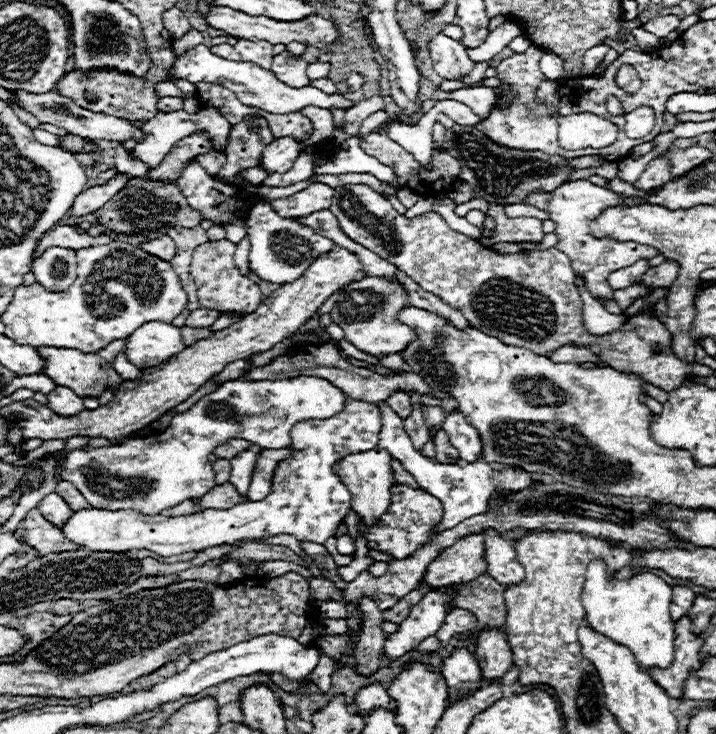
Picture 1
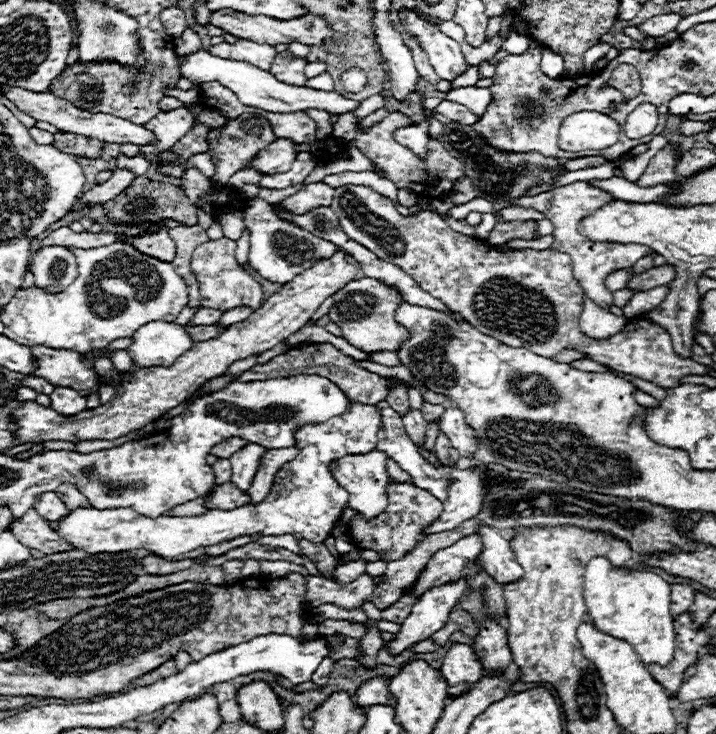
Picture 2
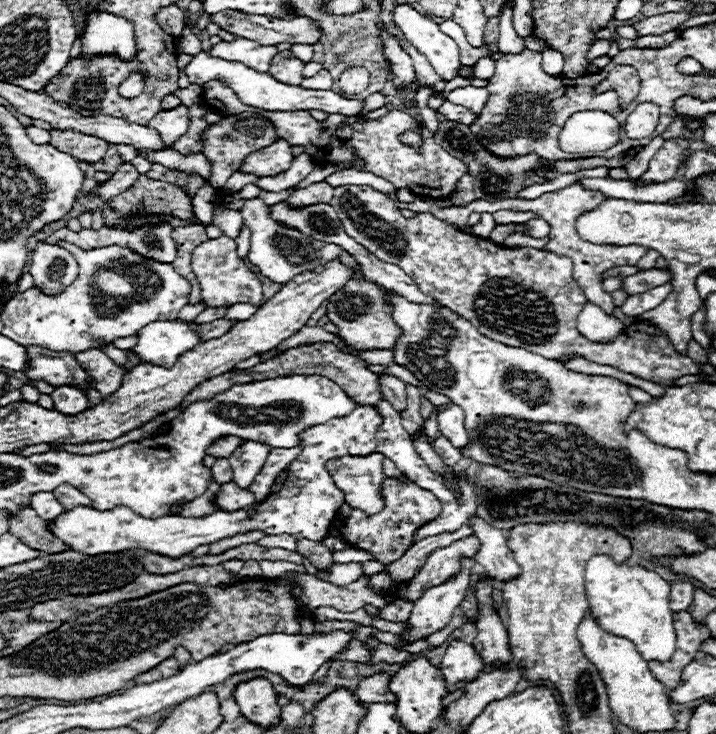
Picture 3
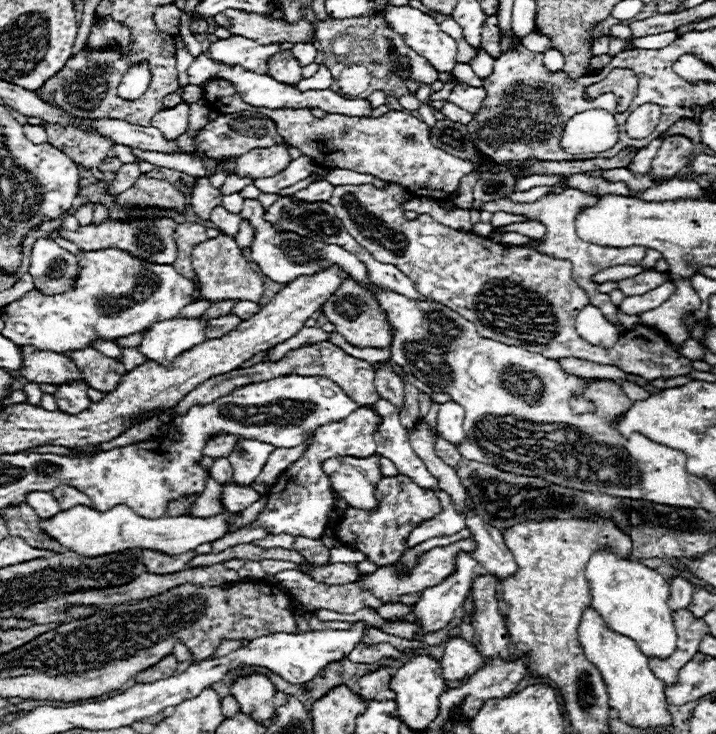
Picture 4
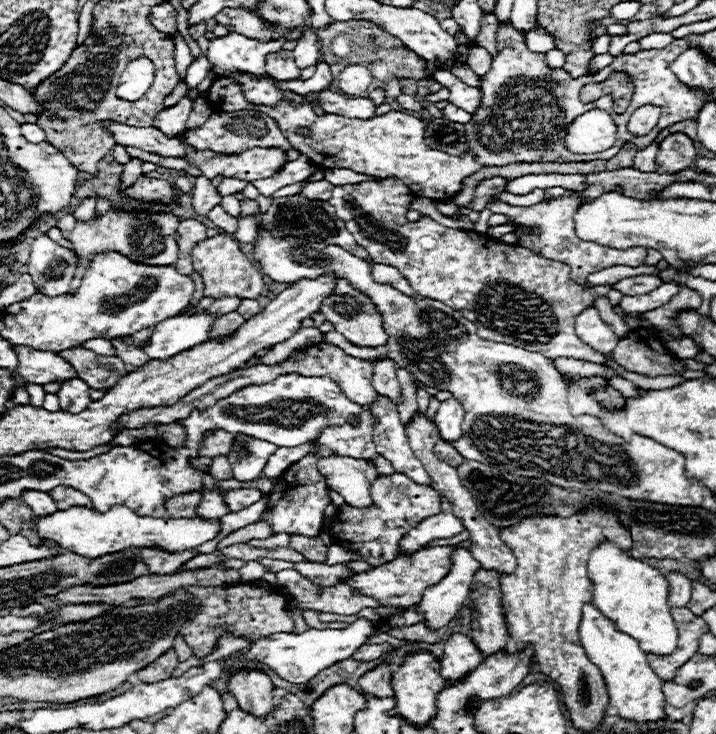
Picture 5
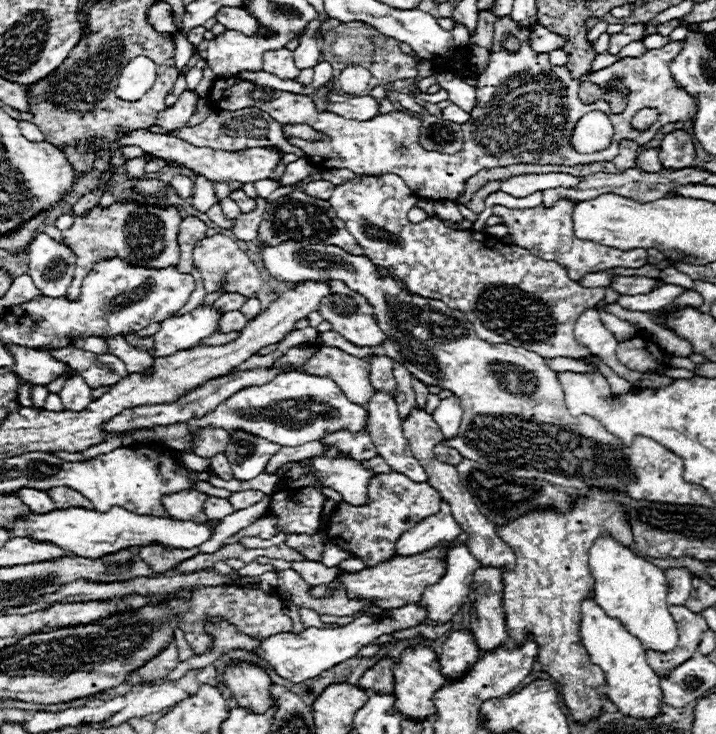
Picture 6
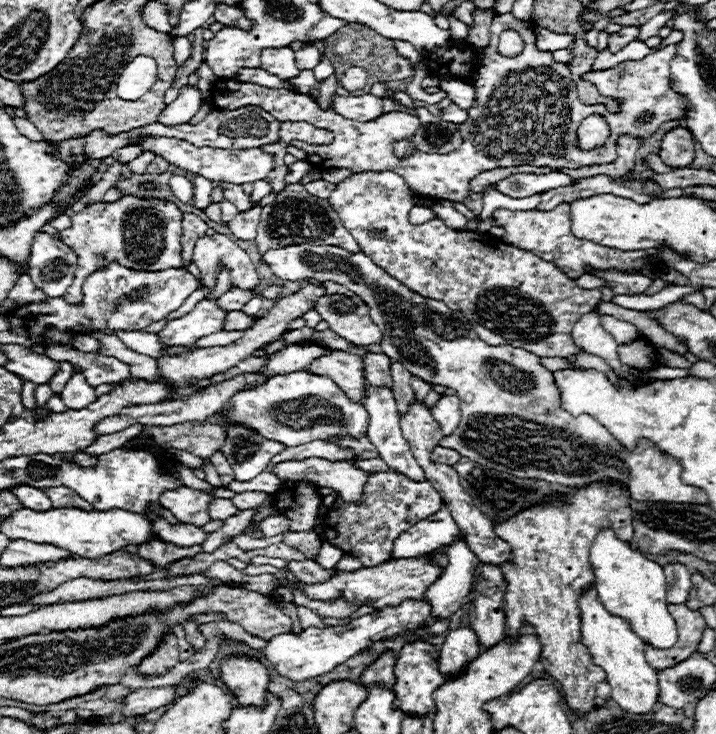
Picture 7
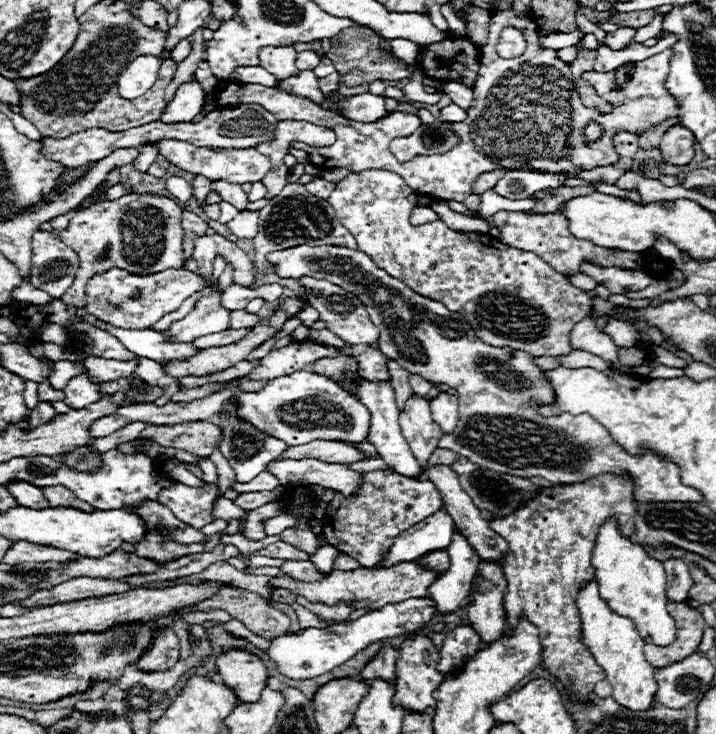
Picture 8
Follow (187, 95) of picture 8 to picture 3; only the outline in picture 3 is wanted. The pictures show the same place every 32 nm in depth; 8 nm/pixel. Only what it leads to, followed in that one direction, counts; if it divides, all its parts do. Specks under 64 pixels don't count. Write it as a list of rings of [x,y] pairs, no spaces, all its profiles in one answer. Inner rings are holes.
[[[180,104],[180,106],[174,108],[174,110],[162,110],[162,112],[158,112],[158,114],[150,120],[148,126],[154,128],[154,130],[160,134],[160,138],[162,138],[162,142],[164,142],[166,146],[172,146],[172,144],[174,144],[180,136],[184,136],[184,134],[188,132],[188,128],[190,128],[188,106]]]

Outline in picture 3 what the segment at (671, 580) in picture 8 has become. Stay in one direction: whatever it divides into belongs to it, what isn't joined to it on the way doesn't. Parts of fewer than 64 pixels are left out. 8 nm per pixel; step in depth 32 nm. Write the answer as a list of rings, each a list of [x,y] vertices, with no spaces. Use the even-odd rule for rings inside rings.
[[[674,582],[672,584],[672,592],[670,592],[670,610],[682,612],[688,610],[688,606],[694,600],[694,586],[688,582]]]

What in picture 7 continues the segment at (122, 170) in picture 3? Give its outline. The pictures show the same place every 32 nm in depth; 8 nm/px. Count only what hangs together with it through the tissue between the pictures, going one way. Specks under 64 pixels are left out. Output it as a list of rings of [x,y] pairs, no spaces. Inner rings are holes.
[[[144,150],[142,156],[138,156],[136,160],[130,160],[130,162],[128,162],[128,168],[130,168],[132,174],[144,174],[144,172],[146,172],[146,166],[148,166],[154,158],[156,158],[154,154],[150,154],[150,152]]]

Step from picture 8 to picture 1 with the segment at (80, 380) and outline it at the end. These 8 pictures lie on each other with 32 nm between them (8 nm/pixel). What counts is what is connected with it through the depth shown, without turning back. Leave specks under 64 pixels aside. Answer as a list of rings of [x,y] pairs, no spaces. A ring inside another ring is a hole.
[[[56,386],[48,396],[48,406],[56,414],[78,414],[78,410],[84,410],[84,398],[76,396],[66,386]]]

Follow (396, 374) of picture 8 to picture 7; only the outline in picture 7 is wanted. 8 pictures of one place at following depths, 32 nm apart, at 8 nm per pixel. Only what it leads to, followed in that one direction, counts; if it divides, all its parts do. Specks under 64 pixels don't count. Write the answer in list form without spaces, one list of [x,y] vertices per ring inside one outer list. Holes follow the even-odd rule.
[[[392,362],[392,378],[394,378],[394,396],[396,396],[396,404],[398,404],[398,412],[400,416],[404,416],[410,408],[410,404],[414,402],[414,390],[410,386],[410,372],[400,364],[400,362]]]

